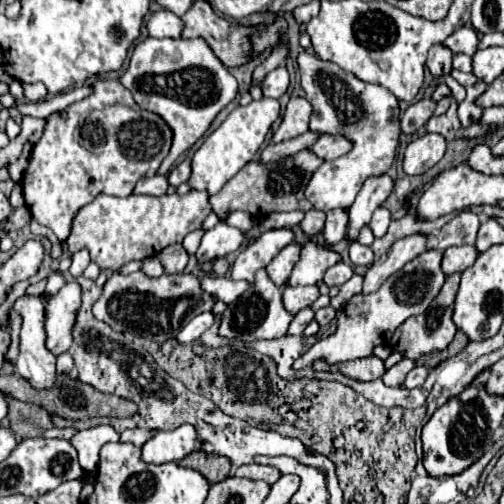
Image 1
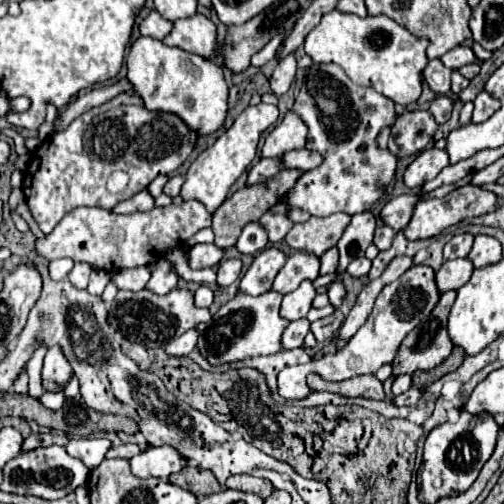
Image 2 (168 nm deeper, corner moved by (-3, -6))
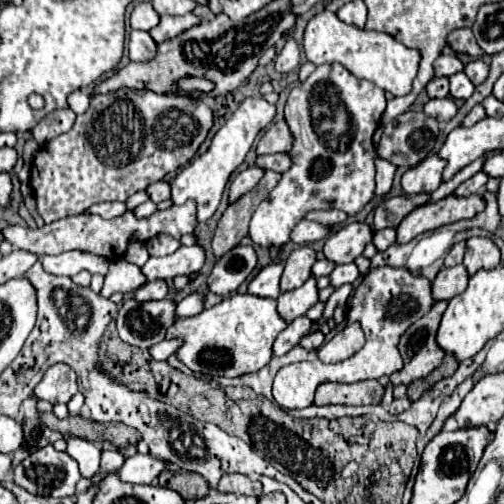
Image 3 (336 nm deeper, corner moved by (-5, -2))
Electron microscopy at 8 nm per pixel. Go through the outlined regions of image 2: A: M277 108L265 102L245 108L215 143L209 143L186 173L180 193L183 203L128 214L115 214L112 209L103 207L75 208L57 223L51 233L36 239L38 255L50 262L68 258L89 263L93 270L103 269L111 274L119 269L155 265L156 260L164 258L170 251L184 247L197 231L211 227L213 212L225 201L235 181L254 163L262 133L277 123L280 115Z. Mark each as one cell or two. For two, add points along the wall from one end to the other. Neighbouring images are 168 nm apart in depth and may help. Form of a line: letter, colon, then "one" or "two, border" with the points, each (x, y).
A: two, border (183, 200), (194, 198), (211, 214)

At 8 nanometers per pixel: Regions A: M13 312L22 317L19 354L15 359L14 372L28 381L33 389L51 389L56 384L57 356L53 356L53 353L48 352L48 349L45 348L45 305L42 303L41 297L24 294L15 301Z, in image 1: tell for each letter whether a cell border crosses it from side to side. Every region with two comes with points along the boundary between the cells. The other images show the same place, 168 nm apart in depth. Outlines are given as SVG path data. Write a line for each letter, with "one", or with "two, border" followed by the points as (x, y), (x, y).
A: one

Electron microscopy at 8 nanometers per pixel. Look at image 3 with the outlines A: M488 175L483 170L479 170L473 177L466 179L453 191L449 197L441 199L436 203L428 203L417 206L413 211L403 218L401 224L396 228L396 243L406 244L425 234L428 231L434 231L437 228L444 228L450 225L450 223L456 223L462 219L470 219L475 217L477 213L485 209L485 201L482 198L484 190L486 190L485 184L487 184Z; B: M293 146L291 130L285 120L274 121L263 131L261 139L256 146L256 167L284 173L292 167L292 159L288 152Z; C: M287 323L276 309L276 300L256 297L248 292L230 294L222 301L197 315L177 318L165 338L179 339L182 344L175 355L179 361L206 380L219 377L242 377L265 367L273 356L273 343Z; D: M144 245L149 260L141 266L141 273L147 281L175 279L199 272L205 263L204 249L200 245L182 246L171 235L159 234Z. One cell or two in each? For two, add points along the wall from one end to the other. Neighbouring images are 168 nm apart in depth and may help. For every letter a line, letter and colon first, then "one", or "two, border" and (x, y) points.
A: two, border (452, 193), (458, 197), (475, 193), (480, 195)
B: two, border (287, 153), (272, 152), (257, 156)
C: one
D: two, border (181, 246), (170, 254), (149, 256)

